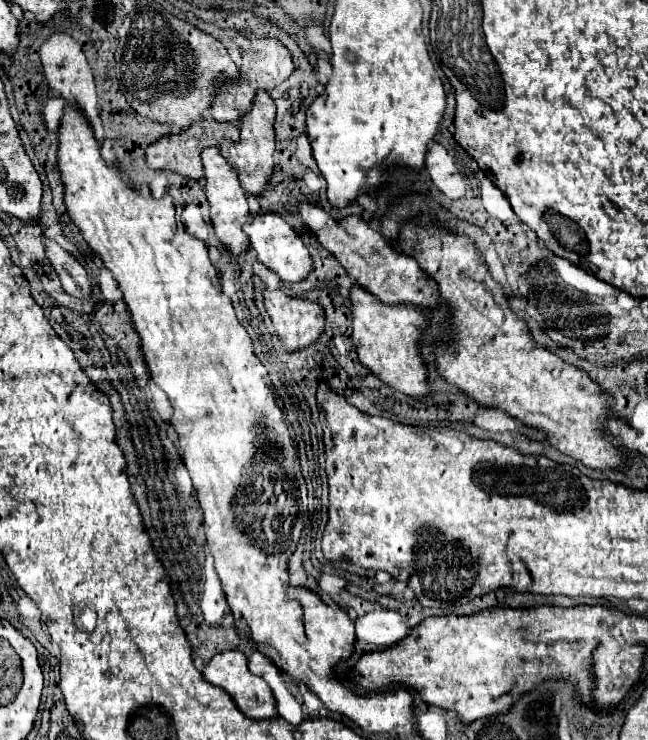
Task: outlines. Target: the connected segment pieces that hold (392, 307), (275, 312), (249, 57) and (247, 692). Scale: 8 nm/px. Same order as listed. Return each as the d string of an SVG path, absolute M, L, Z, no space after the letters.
M362 286L352 290L352 316L354 316L354 344L360 362L370 368L380 380L398 392L414 398L430 396L426 364L420 356L420 328L428 328L424 310L412 304L384 304Z
M266 290L264 304L278 338L288 352L298 352L318 342L324 332L324 310L300 298L288 298L282 290Z
M242 36L242 68L240 68L240 82L236 86L222 86L220 98L212 104L210 116L216 122L240 122L250 110L258 90L270 92L278 84L282 84L294 72L292 54L286 46L272 38L256 38L256 36Z
M232 650L232 652L220 652L216 654L208 666L204 668L204 678L226 690L230 694L230 698L236 702L236 706L240 708L242 714L246 714L248 718L252 720L266 720L266 718L276 718L278 712L276 712L276 704L274 704L274 696L272 696L272 690L270 686L264 682L262 676L256 676L248 670L248 664L246 664L246 656L238 650Z

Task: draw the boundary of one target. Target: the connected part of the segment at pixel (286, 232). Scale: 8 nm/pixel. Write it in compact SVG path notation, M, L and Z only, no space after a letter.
M260 214L250 224L244 226L244 232L250 238L252 248L256 250L258 260L266 268L276 272L282 282L296 284L296 282L302 282L312 272L312 258L308 248L304 246L300 234L280 214Z

